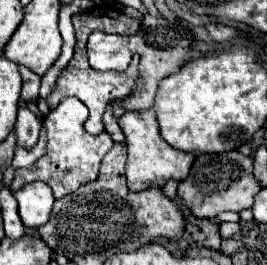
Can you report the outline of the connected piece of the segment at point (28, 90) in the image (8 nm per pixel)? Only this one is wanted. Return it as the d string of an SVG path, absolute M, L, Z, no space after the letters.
M20 67L20 73L22 73L22 95L20 95L22 101L36 99L40 91L40 77L34 75L28 67Z

